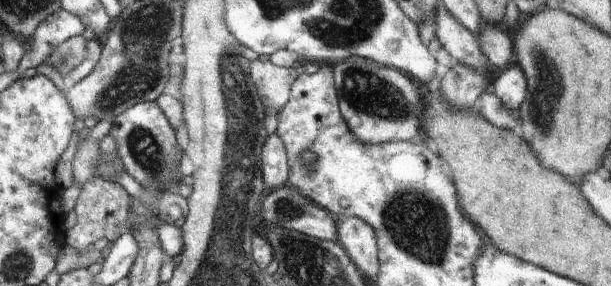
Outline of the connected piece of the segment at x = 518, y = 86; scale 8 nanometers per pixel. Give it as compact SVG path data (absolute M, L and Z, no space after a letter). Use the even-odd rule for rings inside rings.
M514 63L506 67L506 71L494 81L490 90L499 97L506 109L519 109L528 93L526 75L520 65Z

